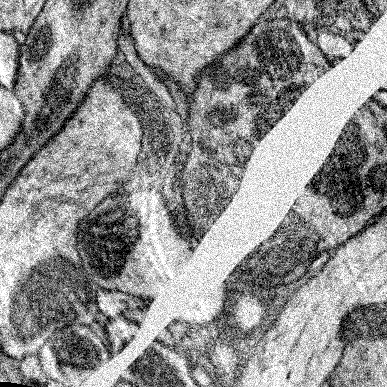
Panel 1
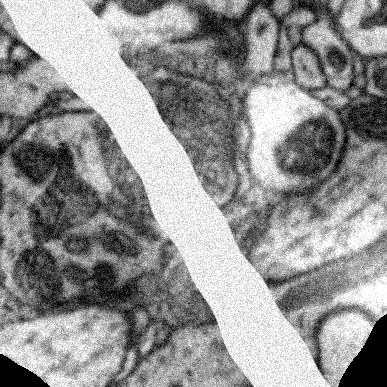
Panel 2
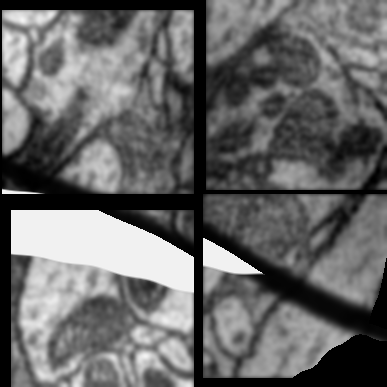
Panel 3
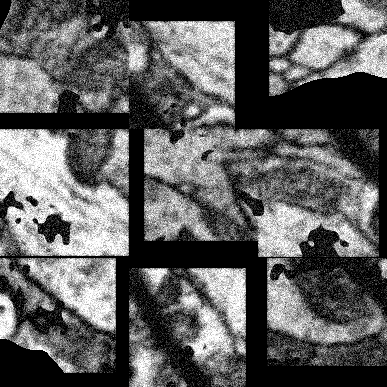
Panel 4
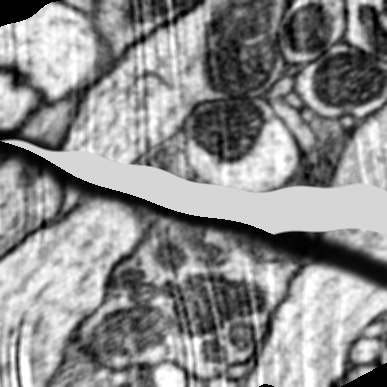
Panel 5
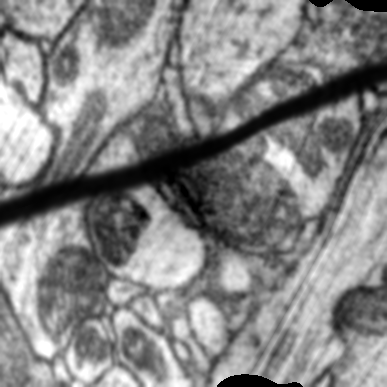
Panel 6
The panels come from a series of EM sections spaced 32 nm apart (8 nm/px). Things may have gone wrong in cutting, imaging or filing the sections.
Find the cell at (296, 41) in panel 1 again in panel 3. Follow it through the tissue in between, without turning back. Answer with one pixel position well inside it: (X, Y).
(285, 143)

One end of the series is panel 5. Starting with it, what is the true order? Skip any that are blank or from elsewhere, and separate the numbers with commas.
5, 4, 1, 6, 3, 2

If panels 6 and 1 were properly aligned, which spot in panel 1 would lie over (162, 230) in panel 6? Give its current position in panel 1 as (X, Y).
(149, 243)

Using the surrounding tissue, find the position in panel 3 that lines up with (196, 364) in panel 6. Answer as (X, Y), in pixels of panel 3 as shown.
(220, 366)

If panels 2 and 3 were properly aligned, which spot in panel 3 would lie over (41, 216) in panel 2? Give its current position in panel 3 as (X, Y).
(317, 108)

